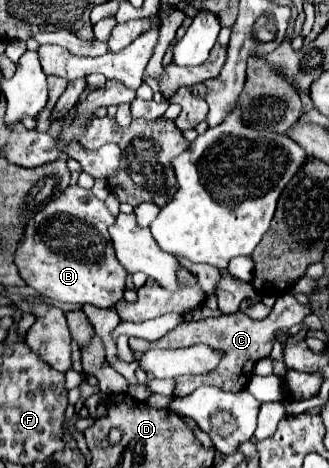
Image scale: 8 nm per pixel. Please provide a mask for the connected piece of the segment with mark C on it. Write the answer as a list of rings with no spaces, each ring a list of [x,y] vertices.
[[[285,292],[283,296],[277,298],[271,314],[265,320],[251,320],[243,312],[235,312],[235,314],[227,314],[227,316],[219,316],[219,318],[183,322],[181,326],[177,326],[167,336],[163,336],[161,340],[155,340],[155,342],[141,340],[141,338],[129,338],[129,346],[137,356],[143,356],[151,348],[185,348],[185,346],[193,346],[193,344],[207,344],[213,350],[223,352],[223,358],[219,360],[217,368],[211,370],[211,374],[184,375],[184,377],[176,378],[177,385],[173,394],[187,396],[203,384],[219,386],[219,388],[231,390],[231,392],[239,392],[247,386],[247,382],[253,374],[253,368],[255,368],[255,362],[259,358],[269,356],[273,342],[275,342],[275,332],[291,328],[295,324],[301,324],[307,314],[311,314],[311,308],[301,306],[291,292]]]

